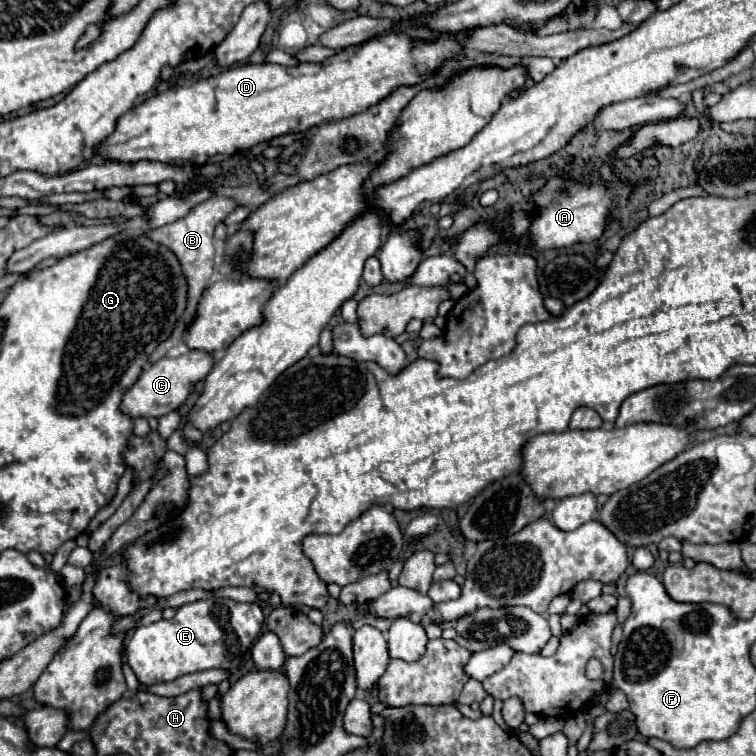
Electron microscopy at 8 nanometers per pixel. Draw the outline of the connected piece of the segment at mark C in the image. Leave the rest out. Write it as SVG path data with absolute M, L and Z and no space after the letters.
M189 351L175 359L163 357L157 363L143 369L139 379L123 393L121 411L129 417L163 417L173 409L179 409L191 395L191 385L199 379L205 379L213 367L213 357L205 351Z

